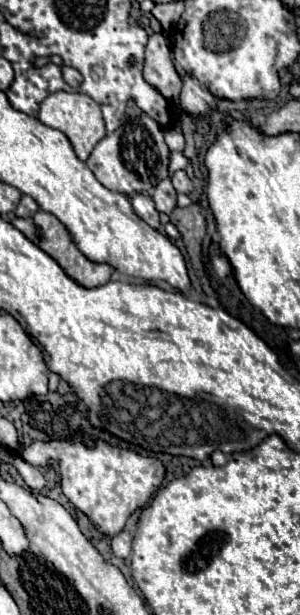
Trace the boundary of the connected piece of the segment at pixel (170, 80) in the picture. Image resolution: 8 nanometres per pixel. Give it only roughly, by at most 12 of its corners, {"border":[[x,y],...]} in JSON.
{"border":[[162,31],[148,39],[144,79],[174,107],[182,79]]}

